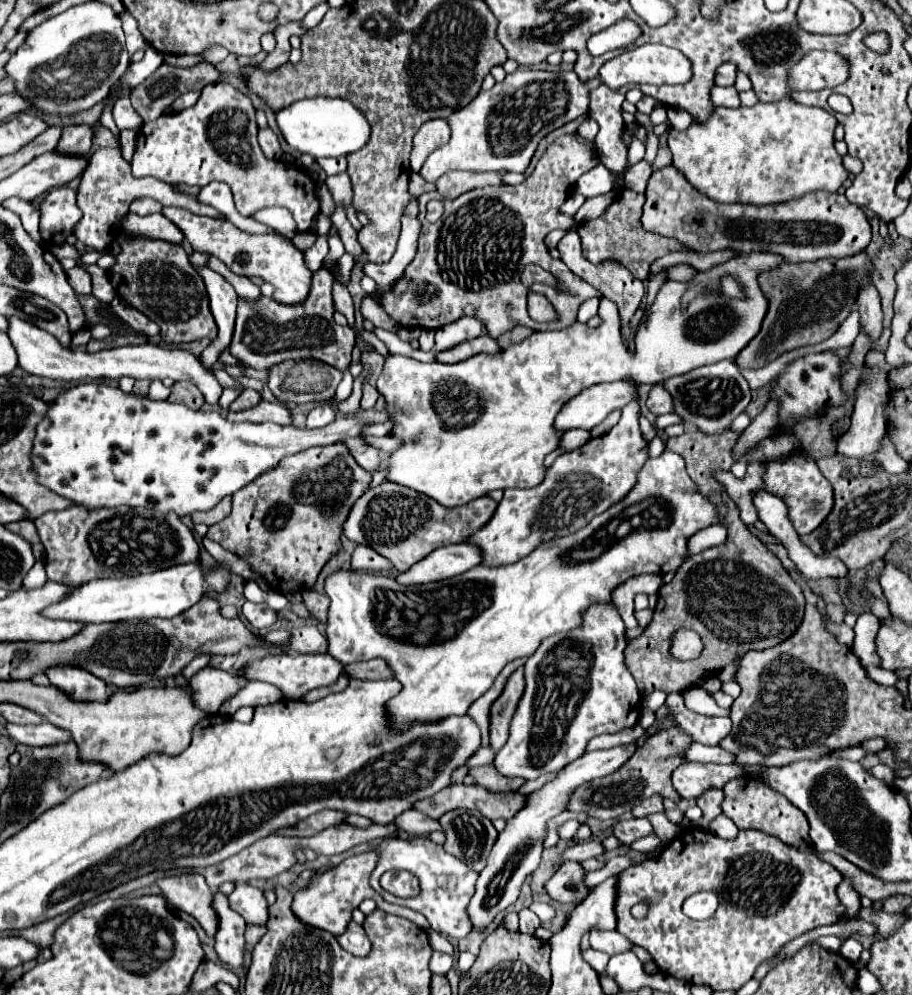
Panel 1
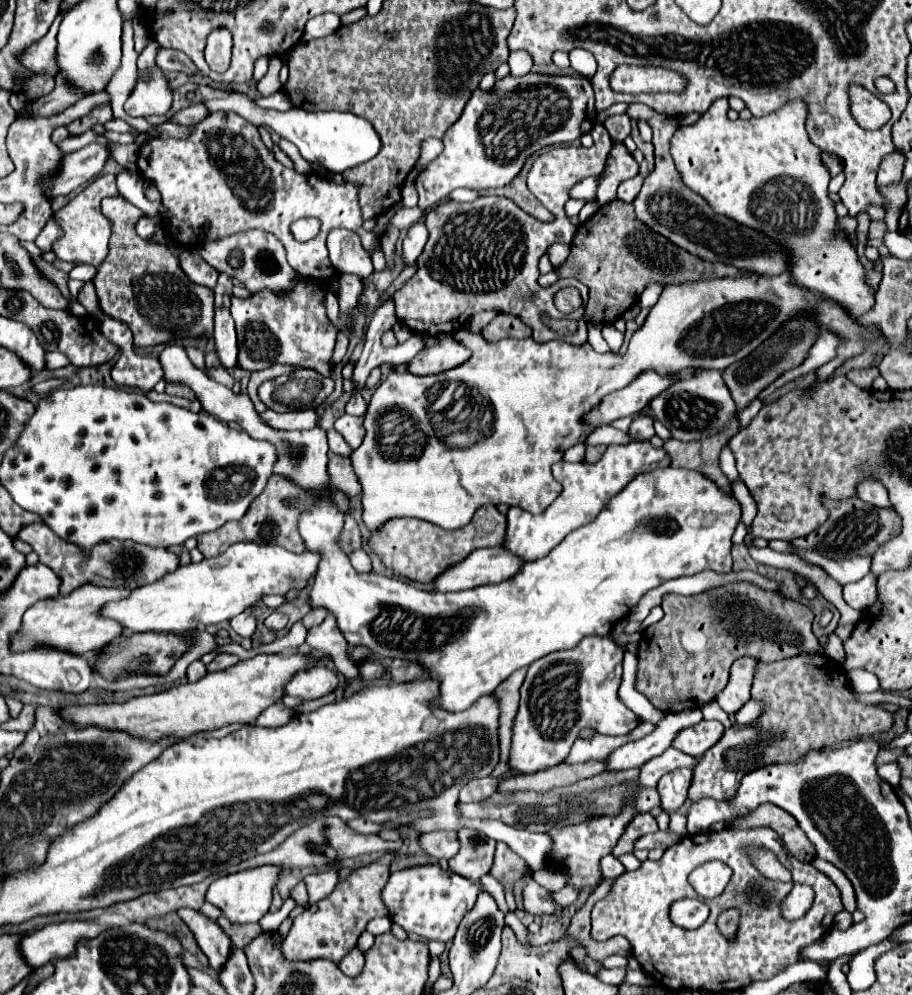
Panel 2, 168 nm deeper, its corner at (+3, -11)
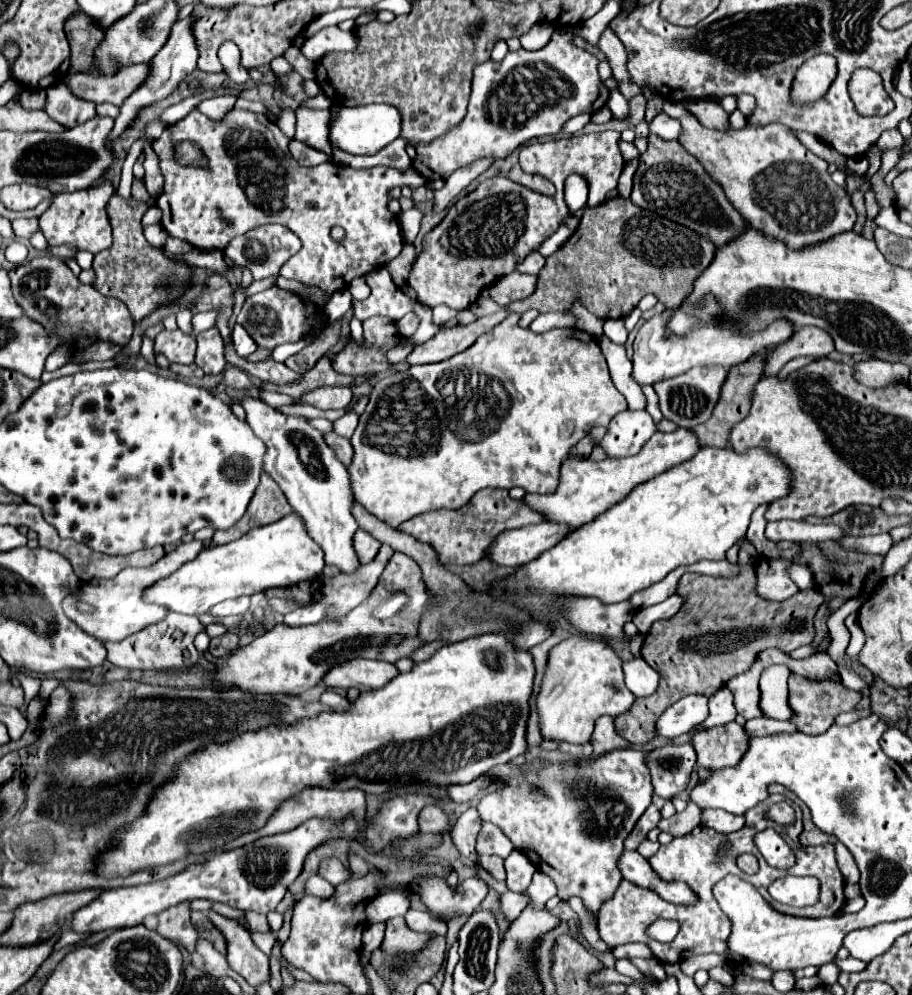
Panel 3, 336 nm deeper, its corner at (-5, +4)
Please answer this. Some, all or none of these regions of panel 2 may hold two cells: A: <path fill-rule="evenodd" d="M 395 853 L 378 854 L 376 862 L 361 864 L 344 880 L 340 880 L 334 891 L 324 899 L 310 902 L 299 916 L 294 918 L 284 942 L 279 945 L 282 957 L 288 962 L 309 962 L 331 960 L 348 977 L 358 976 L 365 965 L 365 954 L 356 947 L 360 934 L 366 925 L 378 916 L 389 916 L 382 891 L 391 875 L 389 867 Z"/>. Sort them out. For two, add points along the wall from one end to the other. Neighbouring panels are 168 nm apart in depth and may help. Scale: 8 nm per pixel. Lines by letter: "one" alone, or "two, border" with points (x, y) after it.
A: two, border (355, 947), (345, 956), (336, 964)

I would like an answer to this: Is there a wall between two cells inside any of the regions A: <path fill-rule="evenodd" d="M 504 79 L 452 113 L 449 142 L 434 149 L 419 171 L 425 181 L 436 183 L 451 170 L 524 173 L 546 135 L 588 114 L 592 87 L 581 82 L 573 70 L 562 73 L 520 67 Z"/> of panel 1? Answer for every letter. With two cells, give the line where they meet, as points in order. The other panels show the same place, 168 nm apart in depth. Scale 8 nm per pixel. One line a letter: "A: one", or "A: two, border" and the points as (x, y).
A: one

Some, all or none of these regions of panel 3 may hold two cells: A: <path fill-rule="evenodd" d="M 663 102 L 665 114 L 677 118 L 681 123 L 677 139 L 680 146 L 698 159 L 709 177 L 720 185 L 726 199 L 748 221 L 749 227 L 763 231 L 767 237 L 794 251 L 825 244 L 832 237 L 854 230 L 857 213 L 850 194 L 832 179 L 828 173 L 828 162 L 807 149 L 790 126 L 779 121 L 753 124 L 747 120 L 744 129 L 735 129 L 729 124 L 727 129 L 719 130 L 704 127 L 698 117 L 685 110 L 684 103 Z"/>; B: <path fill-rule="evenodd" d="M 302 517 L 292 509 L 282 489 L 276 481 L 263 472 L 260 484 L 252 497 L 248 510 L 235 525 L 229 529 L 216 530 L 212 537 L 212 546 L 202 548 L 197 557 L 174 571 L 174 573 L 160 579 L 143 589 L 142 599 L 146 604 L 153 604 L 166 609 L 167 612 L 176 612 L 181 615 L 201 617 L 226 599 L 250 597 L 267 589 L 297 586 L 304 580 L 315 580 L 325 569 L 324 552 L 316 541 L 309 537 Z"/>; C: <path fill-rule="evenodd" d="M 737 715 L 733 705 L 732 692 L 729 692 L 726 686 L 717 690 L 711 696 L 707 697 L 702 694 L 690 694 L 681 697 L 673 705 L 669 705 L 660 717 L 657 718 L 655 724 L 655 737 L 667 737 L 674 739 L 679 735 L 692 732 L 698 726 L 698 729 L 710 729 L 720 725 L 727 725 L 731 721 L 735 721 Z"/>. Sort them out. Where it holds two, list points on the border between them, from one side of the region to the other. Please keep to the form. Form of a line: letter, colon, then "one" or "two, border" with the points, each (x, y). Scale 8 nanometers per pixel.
A: one
B: two, border (294, 512), (270, 524), (250, 527), (238, 538), (223, 544), (212, 545)
C: two, border (708, 697), (708, 714), (696, 725)

